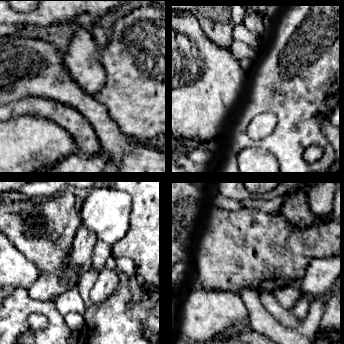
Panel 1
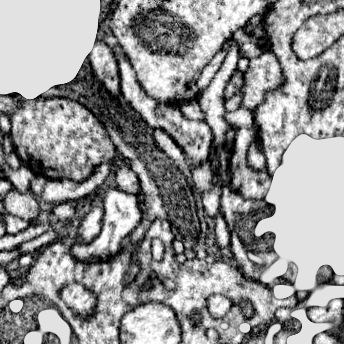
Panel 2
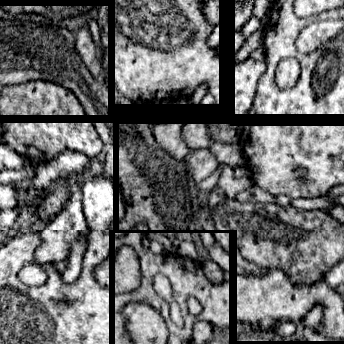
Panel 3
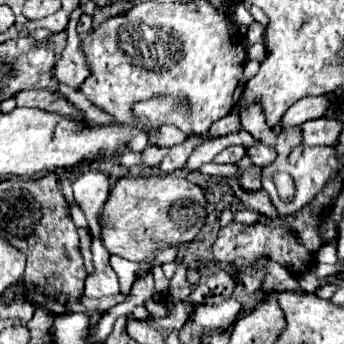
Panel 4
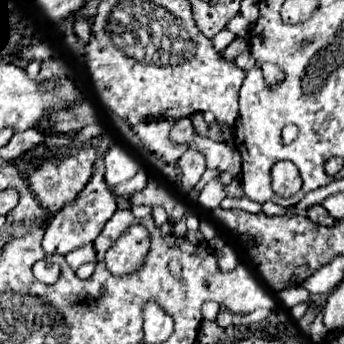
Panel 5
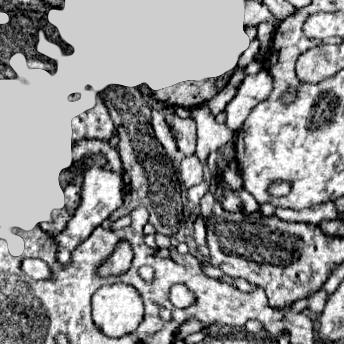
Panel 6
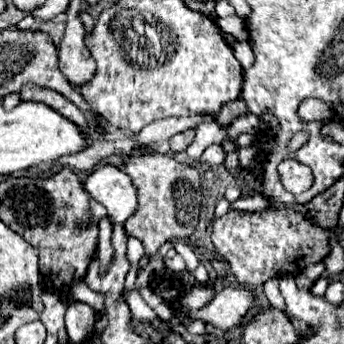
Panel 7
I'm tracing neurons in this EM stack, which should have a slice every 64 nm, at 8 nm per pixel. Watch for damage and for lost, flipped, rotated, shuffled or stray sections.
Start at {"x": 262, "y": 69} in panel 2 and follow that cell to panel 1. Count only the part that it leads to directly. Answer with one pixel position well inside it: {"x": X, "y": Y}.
{"x": 209, "y": 93}

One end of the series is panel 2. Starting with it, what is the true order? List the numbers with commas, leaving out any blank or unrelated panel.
2, 6, 3, 5, 1, 7, 4

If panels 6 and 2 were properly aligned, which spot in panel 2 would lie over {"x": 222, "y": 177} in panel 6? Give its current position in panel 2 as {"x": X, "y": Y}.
{"x": 244, "y": 165}

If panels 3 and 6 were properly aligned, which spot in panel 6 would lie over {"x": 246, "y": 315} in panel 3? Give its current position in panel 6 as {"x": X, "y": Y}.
{"x": 228, "y": 317}

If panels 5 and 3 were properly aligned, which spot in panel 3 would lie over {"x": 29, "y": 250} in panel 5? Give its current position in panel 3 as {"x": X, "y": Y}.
{"x": 17, "y": 258}

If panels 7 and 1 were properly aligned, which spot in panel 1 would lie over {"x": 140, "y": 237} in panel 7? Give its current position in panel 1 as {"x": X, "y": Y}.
{"x": 132, "y": 257}

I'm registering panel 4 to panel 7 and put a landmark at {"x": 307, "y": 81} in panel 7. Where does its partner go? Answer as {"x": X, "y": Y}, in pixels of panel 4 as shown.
{"x": 302, "y": 83}

